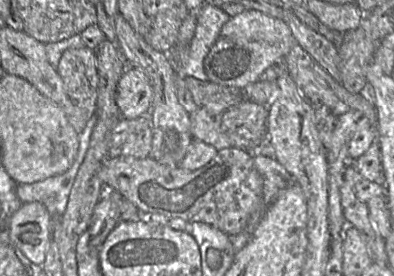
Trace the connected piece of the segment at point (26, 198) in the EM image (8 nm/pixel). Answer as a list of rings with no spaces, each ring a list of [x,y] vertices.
[[[96,113],[86,121],[84,129],[79,134],[76,157],[66,172],[39,182],[17,185],[16,194],[22,203],[39,202],[47,208],[52,218],[61,220],[72,185],[88,150],[95,124]]]

